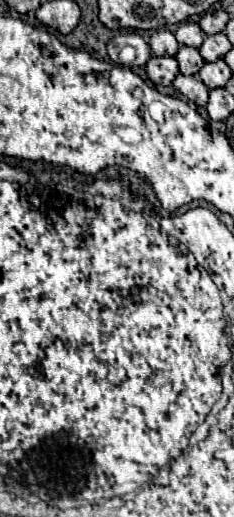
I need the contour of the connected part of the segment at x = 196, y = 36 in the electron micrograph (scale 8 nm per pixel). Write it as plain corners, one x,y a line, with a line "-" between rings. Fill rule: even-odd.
181,23
177,33
175,33
179,45
187,45
187,47
201,47
205,33
201,31
201,27
197,23

